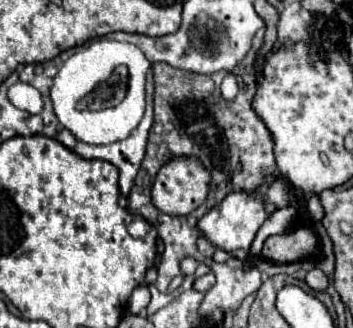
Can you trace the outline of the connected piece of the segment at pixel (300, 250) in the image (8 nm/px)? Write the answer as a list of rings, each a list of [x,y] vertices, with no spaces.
[[[296,228],[286,234],[270,236],[262,248],[262,258],[276,264],[296,262],[314,254],[318,254],[318,240],[310,228]]]

